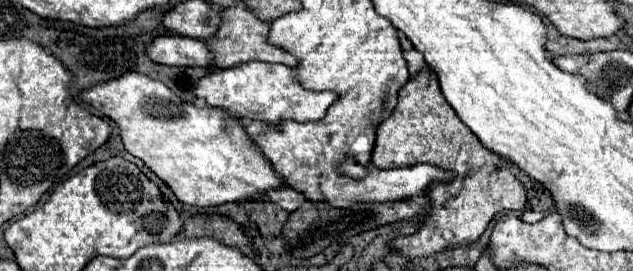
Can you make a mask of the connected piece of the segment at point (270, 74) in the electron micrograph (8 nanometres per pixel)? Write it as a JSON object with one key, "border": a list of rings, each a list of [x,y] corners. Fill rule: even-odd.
{"border":[[[250,61],[232,69],[222,69],[206,75],[196,85],[196,97],[204,99],[210,107],[224,107],[230,109],[240,119],[252,121],[266,121],[266,123],[280,123],[280,121],[320,121],[326,109],[336,101],[336,93],[332,91],[310,91],[300,85],[296,79],[294,67],[288,65],[274,65],[262,61]]]}

